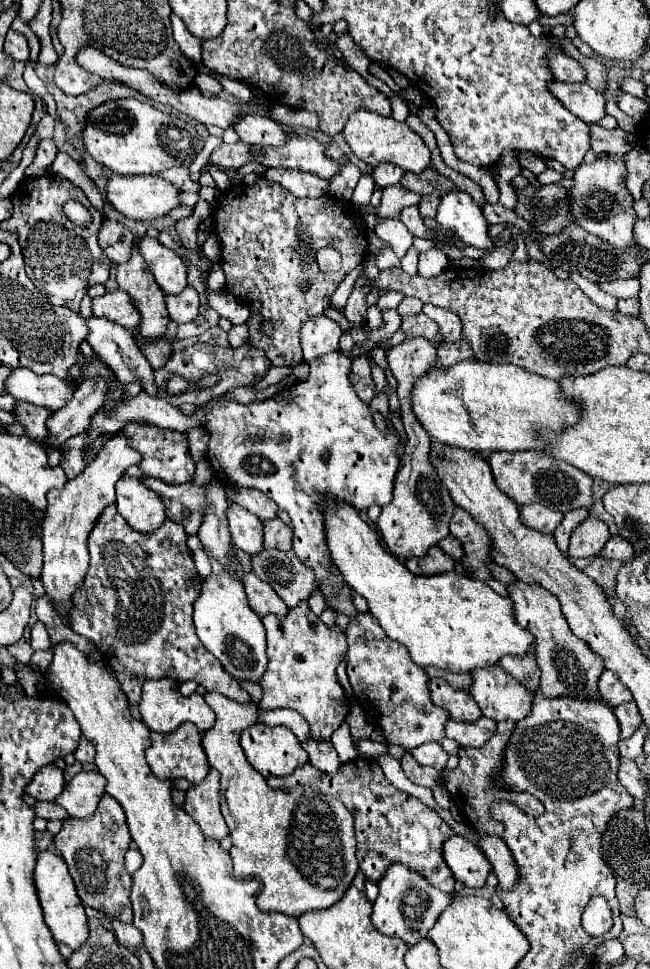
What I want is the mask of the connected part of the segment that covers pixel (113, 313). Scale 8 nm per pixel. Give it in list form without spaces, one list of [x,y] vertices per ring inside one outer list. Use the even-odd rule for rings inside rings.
[[[123,289],[93,299],[93,315],[119,323],[125,329],[135,329],[141,323],[139,309],[135,309],[133,299]]]

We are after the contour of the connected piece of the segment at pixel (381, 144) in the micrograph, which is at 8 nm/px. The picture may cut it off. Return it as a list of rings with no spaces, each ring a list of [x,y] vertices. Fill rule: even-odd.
[[[361,109],[349,117],[343,129],[343,137],[349,143],[351,151],[371,167],[389,161],[401,165],[405,171],[421,173],[431,165],[431,151],[425,145],[425,141],[415,131],[411,131],[405,123],[399,123],[393,117],[381,117],[379,113]]]

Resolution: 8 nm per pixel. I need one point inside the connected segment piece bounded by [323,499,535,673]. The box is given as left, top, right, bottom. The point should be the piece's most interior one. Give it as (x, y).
(450, 621)

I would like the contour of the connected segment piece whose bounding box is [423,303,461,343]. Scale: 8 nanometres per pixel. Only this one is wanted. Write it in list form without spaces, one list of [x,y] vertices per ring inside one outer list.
[[[427,303],[427,305],[423,305],[423,313],[439,325],[441,343],[461,341],[461,321],[453,311],[441,309],[441,307],[435,307],[435,305]]]

